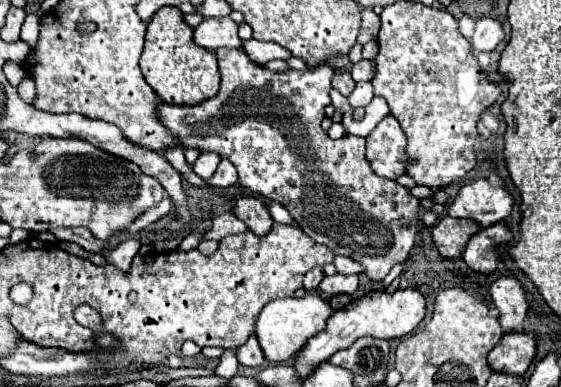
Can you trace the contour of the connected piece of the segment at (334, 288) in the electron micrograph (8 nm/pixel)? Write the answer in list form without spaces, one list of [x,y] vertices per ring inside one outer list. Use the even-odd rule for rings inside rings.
[[[334,274],[334,276],[324,276],[324,280],[318,286],[324,294],[354,294],[358,288],[358,276],[346,276],[346,274]]]

